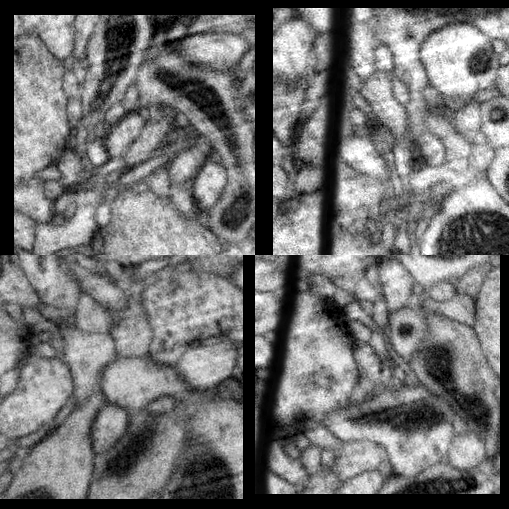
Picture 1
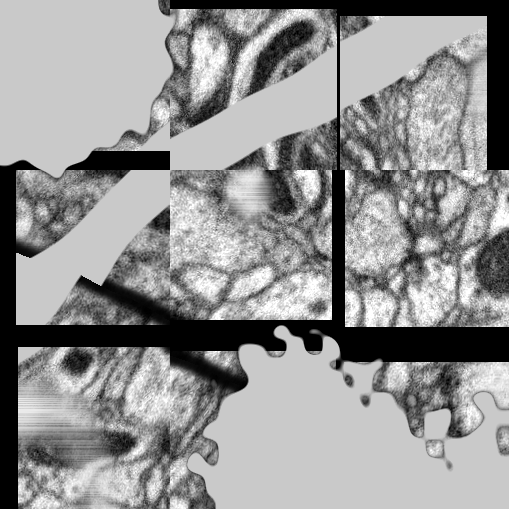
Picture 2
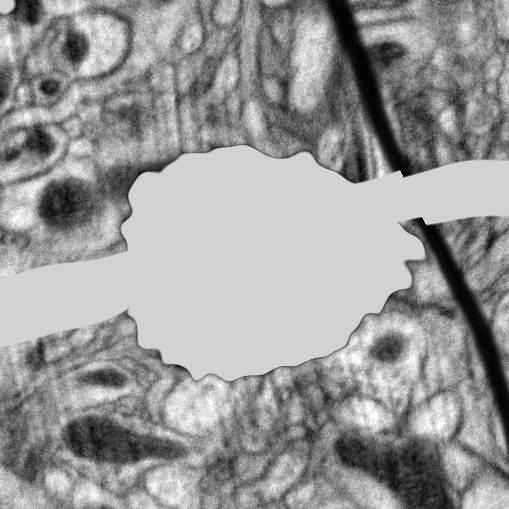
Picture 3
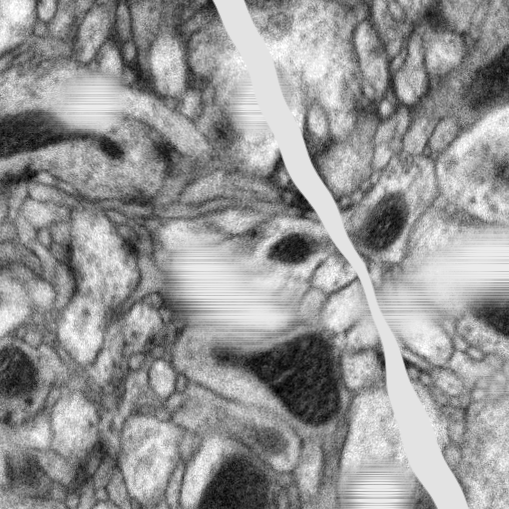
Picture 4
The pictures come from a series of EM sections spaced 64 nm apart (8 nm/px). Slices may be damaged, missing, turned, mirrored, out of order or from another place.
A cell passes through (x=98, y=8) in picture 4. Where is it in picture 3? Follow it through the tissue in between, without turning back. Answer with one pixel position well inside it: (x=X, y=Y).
(x=227, y=76)

